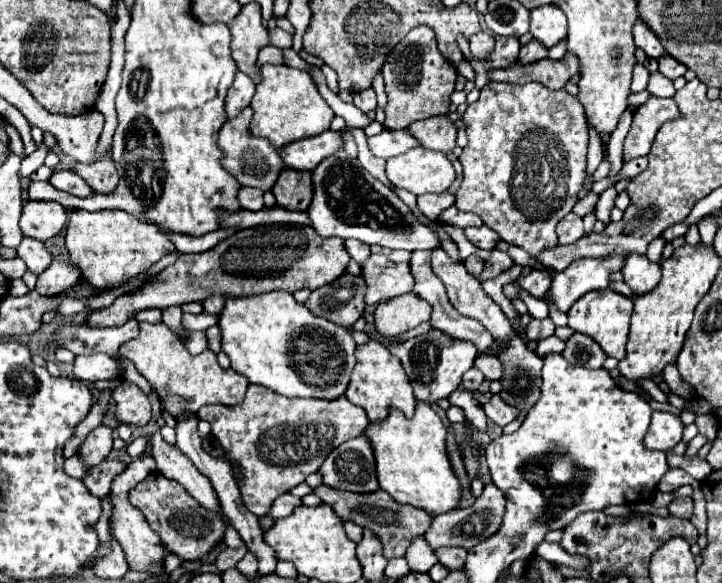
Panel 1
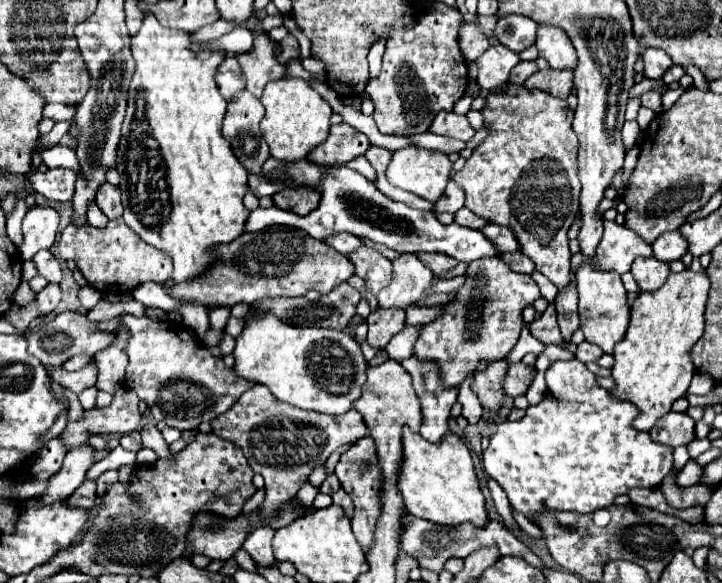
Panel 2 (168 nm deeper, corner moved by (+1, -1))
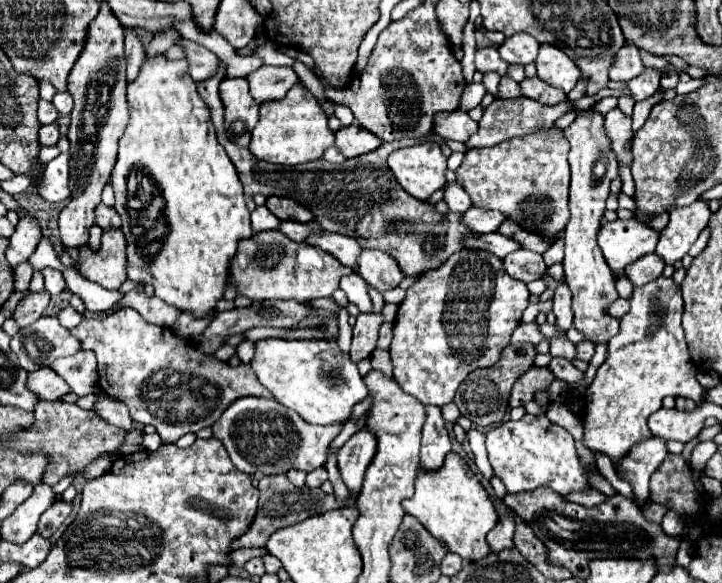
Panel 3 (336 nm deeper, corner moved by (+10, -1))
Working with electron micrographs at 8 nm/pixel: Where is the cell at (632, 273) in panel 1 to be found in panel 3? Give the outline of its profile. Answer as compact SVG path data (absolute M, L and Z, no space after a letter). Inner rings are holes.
M650 253L650 255L640 257L640 261L634 261L632 265L628 265L624 269L624 273L632 281L634 287L642 287L642 285L658 279L662 275L662 271L664 271L664 265L666 263L662 261L660 255Z

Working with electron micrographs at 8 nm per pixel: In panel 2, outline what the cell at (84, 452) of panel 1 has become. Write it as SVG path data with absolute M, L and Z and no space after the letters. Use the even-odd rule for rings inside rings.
M81 445L81 449L71 449L59 473L55 473L55 477L49 479L49 487L41 495L41 501L53 503L57 499L69 497L85 481L87 471L95 465L93 455L95 455L95 449L91 445Z

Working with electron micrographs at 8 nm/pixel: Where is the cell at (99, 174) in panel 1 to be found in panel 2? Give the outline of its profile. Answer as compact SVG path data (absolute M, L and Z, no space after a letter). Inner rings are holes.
M111 183L101 185L101 189L97 189L97 205L109 219L121 217L123 215L123 205L121 205L119 187L115 187Z

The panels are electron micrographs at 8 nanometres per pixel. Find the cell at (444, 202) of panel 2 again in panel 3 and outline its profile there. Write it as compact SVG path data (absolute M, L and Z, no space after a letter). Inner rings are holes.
M446 185L446 193L444 193L444 201L448 203L448 209L450 211L468 211L472 207L472 199L470 195L458 187L458 185Z

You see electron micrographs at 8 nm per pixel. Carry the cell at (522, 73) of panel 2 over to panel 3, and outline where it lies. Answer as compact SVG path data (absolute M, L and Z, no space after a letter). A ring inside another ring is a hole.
M502 77L500 85L498 85L498 99L510 99L510 97L520 97L520 85L516 81L512 81L510 77Z

